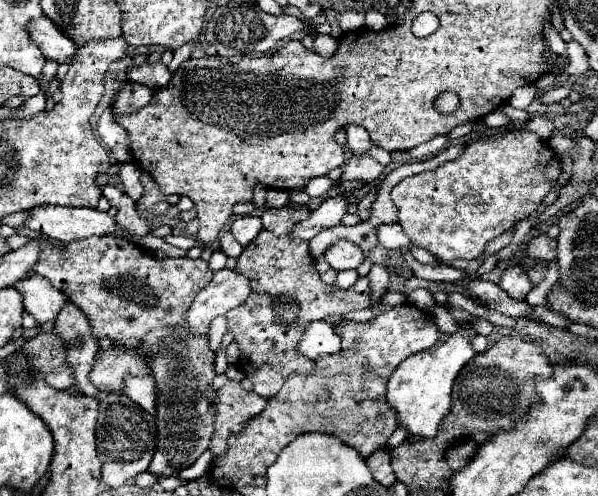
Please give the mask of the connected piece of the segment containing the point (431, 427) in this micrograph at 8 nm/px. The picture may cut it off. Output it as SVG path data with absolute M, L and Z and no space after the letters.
M459 323L459 329L451 335L443 333L439 343L429 351L419 351L405 359L391 375L387 383L387 401L399 415L399 425L407 427L409 437L435 437L441 419L451 407L451 387L459 371L475 357L471 339L477 335L471 323Z

